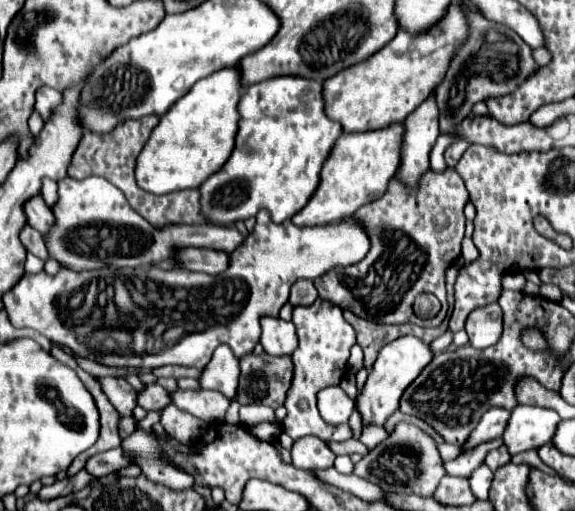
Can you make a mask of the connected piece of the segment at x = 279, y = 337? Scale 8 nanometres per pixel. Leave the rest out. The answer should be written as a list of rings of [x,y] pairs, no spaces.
[[[264,318],[260,320],[262,324],[262,336],[260,344],[264,346],[266,354],[270,356],[290,356],[296,346],[296,330],[292,322],[280,320],[280,318]]]

